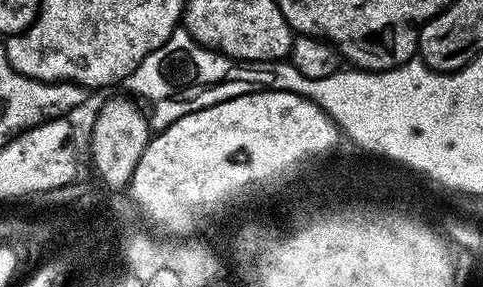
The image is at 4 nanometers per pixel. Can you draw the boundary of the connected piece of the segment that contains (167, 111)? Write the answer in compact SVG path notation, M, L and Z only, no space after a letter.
M183 30L173 32L172 37L162 47L142 58L142 62L132 72L131 84L133 90L137 92L135 95L141 101L149 100L152 103L150 124L156 130L170 126L178 118L202 110L206 106L214 106L218 102L226 102L230 98L238 98L242 94L250 94L257 90L280 90L285 87L283 78L272 69L272 66L257 66L252 62L231 60L230 57L211 48L202 48L189 32Z

